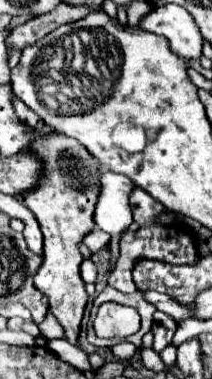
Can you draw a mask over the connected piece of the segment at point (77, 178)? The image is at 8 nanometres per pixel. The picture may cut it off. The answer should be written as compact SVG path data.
M51 134L47 138L37 138L29 150L33 150L45 164L45 174L41 184L29 194L21 194L17 200L25 204L35 216L45 236L43 264L39 266L33 282L35 288L49 298L49 310L65 330L65 338L79 346L81 318L87 304L85 284L79 276L79 266L83 256L79 252L79 242L87 232L93 230L93 210L99 194L99 160L93 158L77 140L65 134Z

